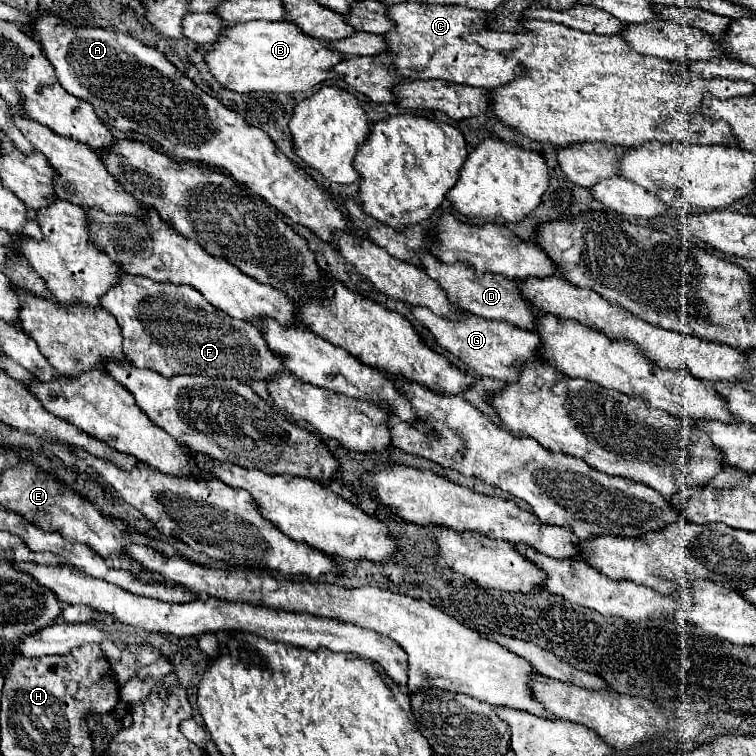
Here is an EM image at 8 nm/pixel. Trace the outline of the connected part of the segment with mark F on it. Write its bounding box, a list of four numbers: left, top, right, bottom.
[101,274,285,382]

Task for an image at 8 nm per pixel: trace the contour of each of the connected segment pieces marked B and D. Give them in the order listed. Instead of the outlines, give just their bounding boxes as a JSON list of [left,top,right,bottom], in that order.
[[205,22,345,94],[417,252,535,330]]

